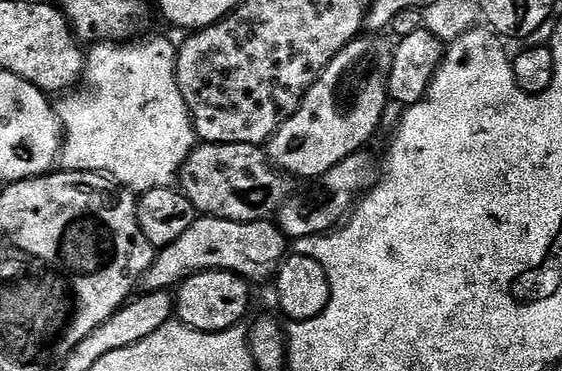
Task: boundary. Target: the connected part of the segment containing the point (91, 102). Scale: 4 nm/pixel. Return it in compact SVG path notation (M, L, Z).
M153 36L150 40L134 38L128 42L97 42L88 49L85 62L85 75L81 77L80 84L68 94L56 101L57 116L61 119L61 155L59 164L66 172L99 172L108 174L116 180L122 188L128 188L134 194L140 194L152 188L172 188L178 183L181 175L181 166L185 163L190 152L197 147L199 141L197 131L193 128L193 119L189 113L187 102L183 102L183 94L179 90L177 81L177 49L176 43L172 44L165 36Z

